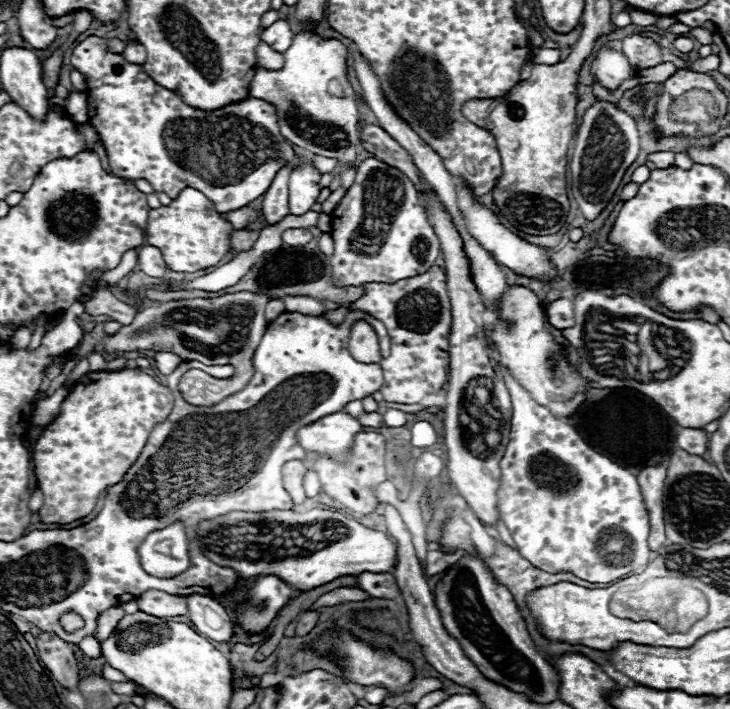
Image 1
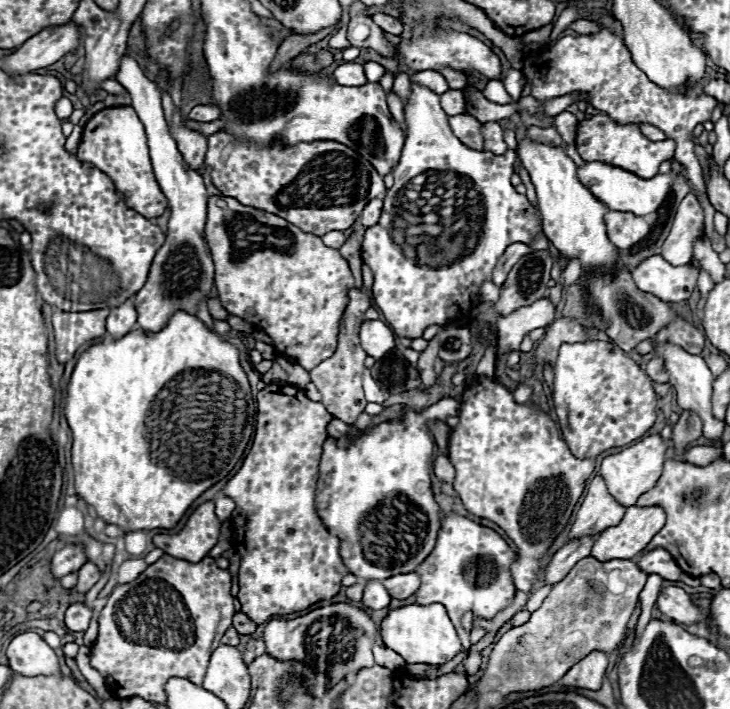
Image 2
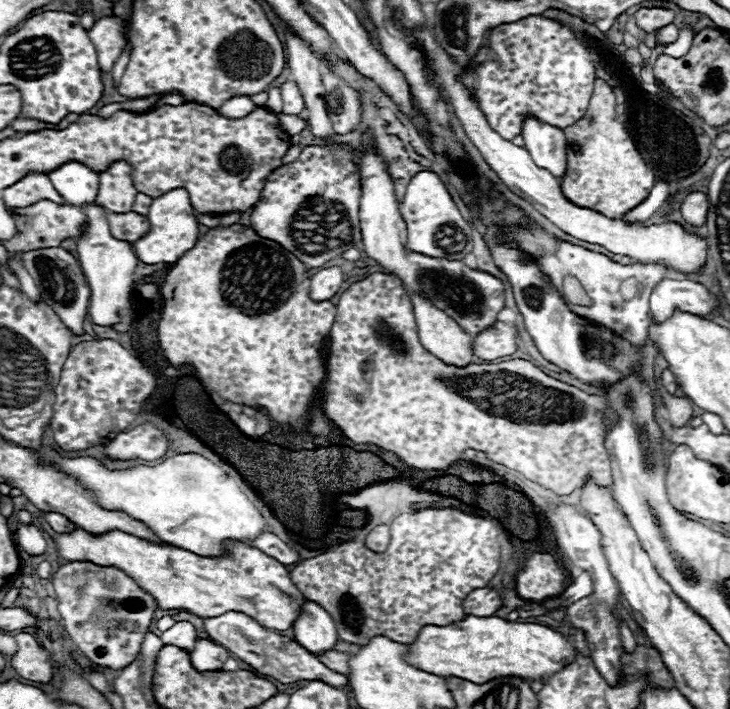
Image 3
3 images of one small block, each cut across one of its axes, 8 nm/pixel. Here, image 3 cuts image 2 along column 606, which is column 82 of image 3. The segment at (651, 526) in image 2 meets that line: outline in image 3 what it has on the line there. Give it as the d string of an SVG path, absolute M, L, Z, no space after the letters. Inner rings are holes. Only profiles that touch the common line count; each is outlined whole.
M82 528L56 536L58 554L68 560L88 560L98 566L116 566L148 592L160 610L186 610L194 616L208 618L224 612L242 612L264 628L288 630L298 618L302 592L290 580L290 572L276 558L244 542L226 542L222 556L198 556L172 544L154 544L122 530L110 530L94 536Z

